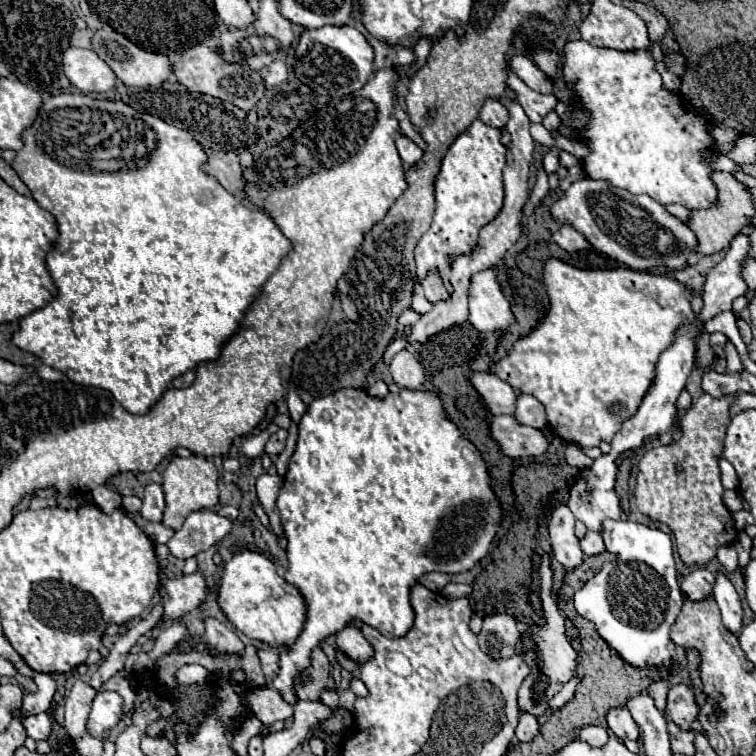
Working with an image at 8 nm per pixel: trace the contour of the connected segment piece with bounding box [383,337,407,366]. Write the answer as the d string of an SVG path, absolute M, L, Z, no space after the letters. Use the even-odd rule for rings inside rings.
M402 337L395 338L391 341L387 347L386 352L383 355L383 362L386 366L388 366L393 357L400 352L401 350L405 349L407 346L406 340Z

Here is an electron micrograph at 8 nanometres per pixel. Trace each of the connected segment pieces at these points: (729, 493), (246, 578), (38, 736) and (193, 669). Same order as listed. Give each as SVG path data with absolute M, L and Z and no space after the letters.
M726 490L726 492L724 492L724 504L728 506L730 512L742 510L742 496L740 496L736 490Z
M244 550L234 554L224 566L224 576L218 582L218 604L226 618L248 638L280 648L296 642L306 622L306 602L300 590L278 576L276 566L262 554Z
M46 712L28 714L22 718L22 724L24 724L24 728L32 740L48 740L50 730L52 730L52 720Z
M186 664L186 666L182 666L178 670L176 678L178 678L178 684L190 686L190 684L206 684L206 682L210 682L212 674L200 664Z

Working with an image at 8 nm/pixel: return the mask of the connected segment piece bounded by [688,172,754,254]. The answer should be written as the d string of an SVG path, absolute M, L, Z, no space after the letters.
M714 172L712 180L720 188L720 206L712 206L708 210L692 210L692 218L688 220L690 228L694 230L694 234L698 238L698 252L700 254L714 254L714 252L728 248L732 238L744 226L750 226L750 220L754 216L752 194L744 182L736 180L730 172Z

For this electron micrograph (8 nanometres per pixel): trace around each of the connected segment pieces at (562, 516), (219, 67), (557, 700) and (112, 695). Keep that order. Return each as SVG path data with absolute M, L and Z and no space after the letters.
M560 504L550 518L548 530L550 530L550 544L554 550L554 558L570 572L576 566L582 564L584 552L580 548L580 542L574 534L574 514L570 512L568 506Z
M198 44L198 46L186 50L174 62L174 78L180 84L184 84L190 92L216 96L216 98L230 102L246 112L252 110L254 104L262 96L266 96L266 84L264 84L264 78L258 70L252 70L250 66L242 66L238 62L226 62L216 48L208 48L206 44Z
M572 676L570 682L564 684L564 688L550 700L550 708L554 708L554 710L562 708L562 706L576 694L576 686L578 686L578 684L580 684L580 678L578 678L578 676Z
M100 690L94 696L86 730L90 736L106 740L110 730L124 718L124 700L118 692Z

